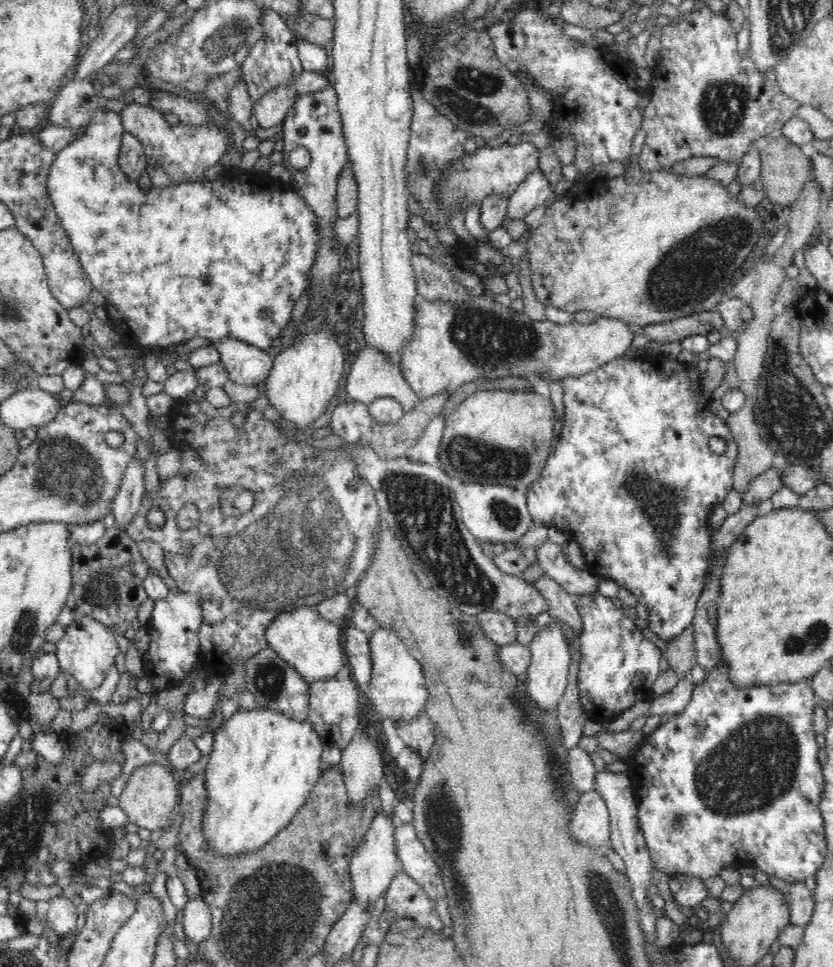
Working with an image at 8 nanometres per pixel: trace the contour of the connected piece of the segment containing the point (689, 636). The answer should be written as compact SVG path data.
M694 626L666 642L666 658L679 679L691 678L691 670L697 665Z

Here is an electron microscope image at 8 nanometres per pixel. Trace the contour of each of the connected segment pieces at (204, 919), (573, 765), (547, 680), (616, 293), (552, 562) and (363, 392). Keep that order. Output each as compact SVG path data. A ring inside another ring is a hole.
M202 894L190 899L183 910L184 933L197 946L209 936L212 928L212 913Z
M580 747L570 748L567 756L567 772L570 773L570 785L580 794L592 791L596 780L596 766L592 755Z
M553 618L541 622L539 632L529 642L530 666L528 666L526 695L530 697L531 706L536 704L538 709L553 709L557 706L566 690L568 670L570 670L570 643L564 630L557 626Z
M634 165L633 167L630 166L628 172L626 174L619 175L616 178L598 178L598 180L586 180L586 182L578 182L573 184L569 190L562 195L562 198L552 205L550 205L546 209L546 214L544 214L544 218L542 218L542 222L540 222L540 226L535 228L532 231L531 237L527 242L527 252L529 254L529 268L532 272L531 280L532 280L532 287L534 288L534 293L538 301L542 302L546 307L547 306L554 306L556 308L560 308L564 312L574 313L583 311L592 311L596 313L600 317L606 318L615 318L621 321L624 321L626 324L630 324L630 326L646 326L647 324L656 324L661 323L664 321L676 320L682 316L689 317L690 315L702 312L702 311L712 311L716 309L718 303L724 300L727 297L724 294L724 290L726 290L726 286L730 284L730 280L734 278L734 274L740 270L740 266L746 262L746 258L752 254L752 250L756 248L756 244L758 244L758 240L760 240L760 234L762 231L765 230L767 223L765 226L762 225L762 219L760 220L760 212L758 211L757 207L747 208L744 207L742 201L738 197L730 196L730 192L728 191L727 186L722 186L722 184L718 183L718 181L714 181L704 175L680 175L676 171L670 169L670 167L660 169L659 171L642 171L639 165Z
M548 539L537 550L538 564L544 574L573 596L598 593L598 577L586 568L579 570L566 560L561 546Z
M368 345L362 347L361 351L356 353L356 359L351 365L345 389L348 399L354 399L367 405L380 397L394 397L402 403L406 413L408 410L422 406L423 402L404 378L396 359L392 361L392 357Z

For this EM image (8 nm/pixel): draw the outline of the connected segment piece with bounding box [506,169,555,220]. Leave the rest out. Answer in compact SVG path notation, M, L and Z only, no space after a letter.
M536 169L510 195L506 220L525 220L525 216L537 206L545 202L546 198L554 196L552 185L540 169Z

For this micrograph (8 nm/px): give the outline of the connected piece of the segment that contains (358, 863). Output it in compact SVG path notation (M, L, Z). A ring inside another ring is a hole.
M379 811L370 823L369 829L364 835L363 841L356 847L350 864L350 879L352 879L352 901L356 899L358 905L374 905L382 896L382 892L388 890L392 879L402 869L396 843L394 843L394 821L390 815Z

